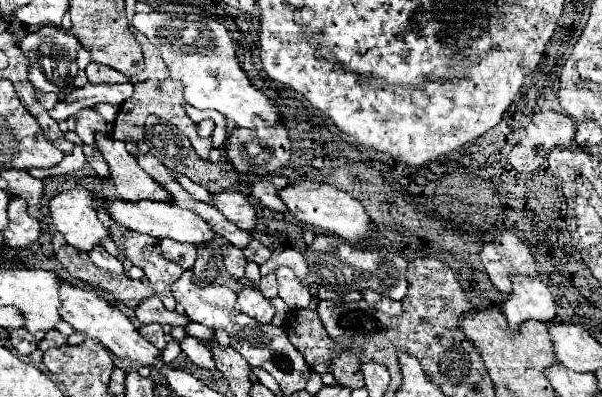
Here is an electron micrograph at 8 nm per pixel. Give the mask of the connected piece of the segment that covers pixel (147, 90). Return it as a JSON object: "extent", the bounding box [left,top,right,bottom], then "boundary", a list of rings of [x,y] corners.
{"extent":[113,79,211,159],"boundary":[[[167,79],[167,81],[145,81],[145,83],[137,83],[135,85],[135,93],[131,99],[127,99],[125,103],[121,103],[119,107],[119,115],[115,119],[115,129],[113,129],[113,135],[115,139],[123,141],[127,145],[129,151],[135,151],[137,149],[137,143],[145,137],[143,135],[143,127],[145,127],[145,121],[149,115],[155,115],[155,119],[159,123],[173,123],[175,127],[179,125],[181,131],[177,131],[179,135],[187,135],[187,139],[191,141],[191,147],[195,149],[195,153],[201,157],[201,159],[207,159],[209,153],[211,153],[211,137],[199,137],[197,135],[197,127],[195,123],[187,117],[187,113],[183,111],[181,107],[181,101],[183,101],[183,85],[175,79]]]}

